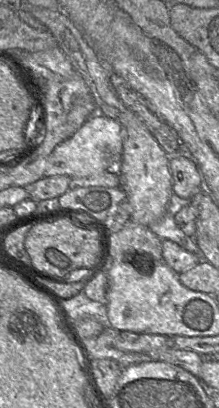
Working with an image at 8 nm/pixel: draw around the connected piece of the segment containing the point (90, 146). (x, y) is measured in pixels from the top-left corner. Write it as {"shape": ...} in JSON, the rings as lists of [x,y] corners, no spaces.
{"shape":[[[96,112],[72,136],[57,145],[47,156],[44,177],[66,175],[70,178],[81,178],[102,171],[114,171],[119,175],[122,152],[122,126],[117,120]]]}

